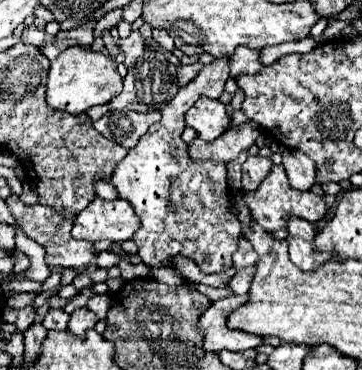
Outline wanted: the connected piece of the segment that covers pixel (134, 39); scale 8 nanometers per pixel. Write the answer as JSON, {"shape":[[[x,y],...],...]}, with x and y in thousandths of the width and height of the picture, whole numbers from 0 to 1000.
{"shape":[[[367,84],[351,105],[334,111],[334,132],[345,143],[345,176],[362,181],[395,143],[401,143],[401,111],[384,84]]]}

